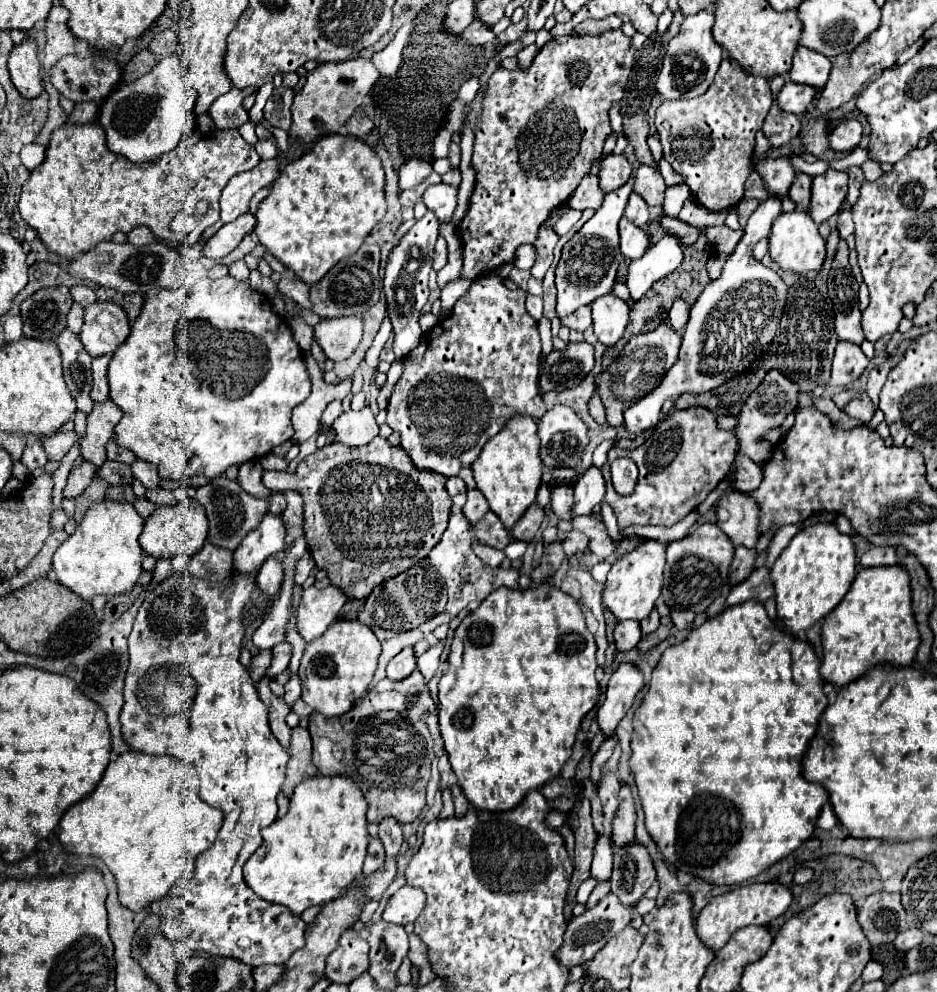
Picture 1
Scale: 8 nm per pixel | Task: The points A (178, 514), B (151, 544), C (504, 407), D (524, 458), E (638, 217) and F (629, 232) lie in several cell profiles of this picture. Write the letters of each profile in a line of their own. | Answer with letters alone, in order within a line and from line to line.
A B
C
D
E
F

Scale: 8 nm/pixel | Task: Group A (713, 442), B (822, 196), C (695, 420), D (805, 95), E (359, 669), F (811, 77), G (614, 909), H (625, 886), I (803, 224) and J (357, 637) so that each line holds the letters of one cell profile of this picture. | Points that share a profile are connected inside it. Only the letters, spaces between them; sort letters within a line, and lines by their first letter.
A C
B
D
E J
F
G
H
I

